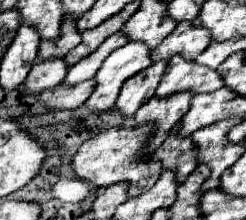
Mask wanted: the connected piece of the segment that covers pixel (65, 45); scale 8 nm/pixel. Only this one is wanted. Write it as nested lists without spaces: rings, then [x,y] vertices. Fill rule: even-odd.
[[[63,19],[61,25],[61,37],[53,43],[41,41],[39,47],[39,59],[51,59],[51,57],[63,57],[67,55],[73,47],[81,43],[81,33],[77,31],[77,19]]]

